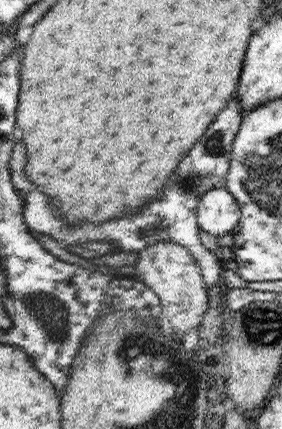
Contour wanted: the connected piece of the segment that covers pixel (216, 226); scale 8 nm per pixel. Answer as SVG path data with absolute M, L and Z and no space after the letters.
M224 187L210 189L201 196L198 205L198 226L213 235L231 234L232 227L240 220L240 205Z

